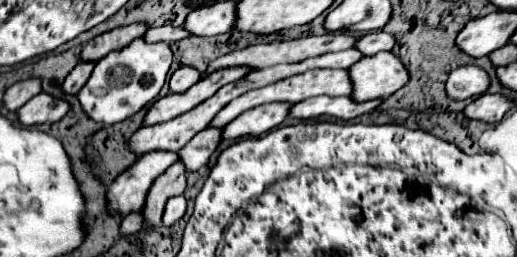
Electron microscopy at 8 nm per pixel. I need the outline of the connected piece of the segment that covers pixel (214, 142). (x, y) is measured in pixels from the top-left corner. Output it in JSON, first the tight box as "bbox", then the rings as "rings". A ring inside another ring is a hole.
{"bbox":[179,128,223,172],"rings":[[[207,128],[203,130],[203,134],[197,134],[185,148],[179,150],[179,158],[187,162],[185,166],[189,168],[189,172],[199,170],[201,166],[207,164],[207,160],[217,150],[221,140],[223,140],[221,128]]]}

